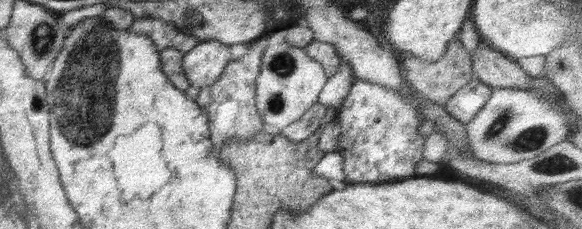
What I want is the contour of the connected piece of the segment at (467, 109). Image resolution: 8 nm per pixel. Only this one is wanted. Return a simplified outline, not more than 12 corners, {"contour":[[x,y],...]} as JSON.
{"contour":[[476,76],[442,106],[466,124],[487,103],[492,87]]}

